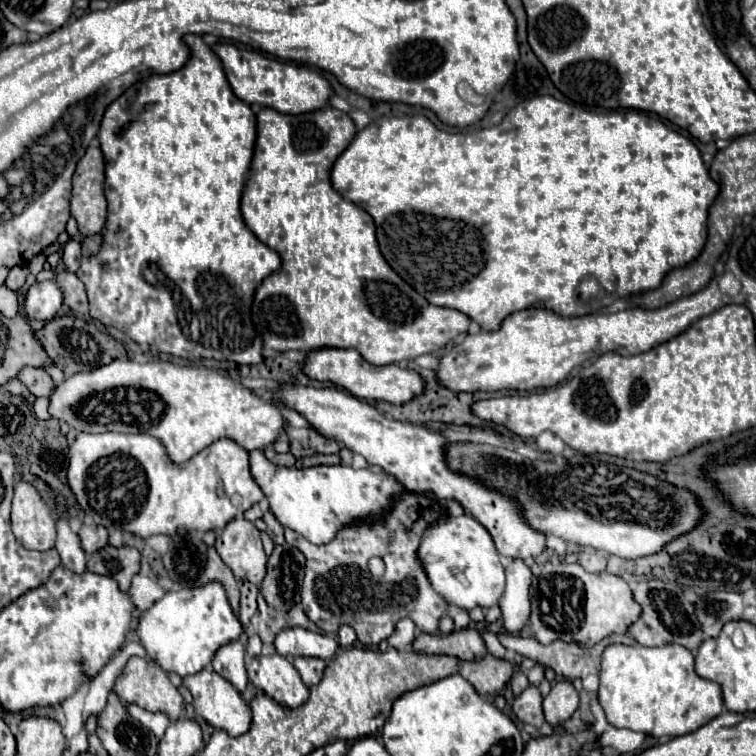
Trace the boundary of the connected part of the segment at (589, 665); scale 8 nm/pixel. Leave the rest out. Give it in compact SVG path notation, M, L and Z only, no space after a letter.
M499 631L497 639L503 647L515 651L517 655L529 657L537 663L551 667L557 675L565 679L577 679L587 675L599 675L601 671L601 653L603 645L595 645L591 649L579 647L575 643L553 641L549 645L541 645L535 639L525 639L519 635L511 635L507 631Z

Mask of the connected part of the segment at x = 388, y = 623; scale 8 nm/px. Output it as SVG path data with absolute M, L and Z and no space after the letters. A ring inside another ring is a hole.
M405 493L395 501L383 521L347 527L335 541L331 541L331 545L311 545L293 529L285 529L285 541L295 545L307 559L301 587L305 615L325 633L337 633L341 625L351 625L363 645L379 645L393 633L393 627L403 617L413 619L423 633L437 633L439 619L449 611L449 605L435 593L435 589L431 589L431 583L415 557L415 549L419 547L423 529L441 515L445 517L445 511L441 511L433 499ZM405 501L421 501L423 509L411 513ZM371 557L381 557L385 561L385 575L373 577L369 573L367 561Z

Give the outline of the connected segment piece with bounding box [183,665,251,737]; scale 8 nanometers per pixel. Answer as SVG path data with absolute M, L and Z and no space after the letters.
M207 665L203 671L199 671L195 675L183 677L183 685L193 695L195 713L201 715L209 725L227 731L231 737L239 737L239 735L249 731L249 727L251 727L251 709L241 699L241 693L227 679L223 679L219 673L215 673L211 665Z

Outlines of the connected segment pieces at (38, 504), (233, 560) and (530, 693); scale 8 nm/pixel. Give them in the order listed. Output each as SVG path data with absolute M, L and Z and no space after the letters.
M29 483L15 485L11 527L17 543L33 551L49 551L55 547L55 521L49 507Z
M241 515L229 521L229 525L217 533L215 549L237 579L247 579L257 587L263 583L267 555L261 545L259 529L251 521Z
M529 685L513 703L513 713L523 721L523 723L529 723L533 725L535 729L539 729L543 723L545 723L545 717L543 717L543 707L541 707L541 693L539 693L539 687L535 685Z

